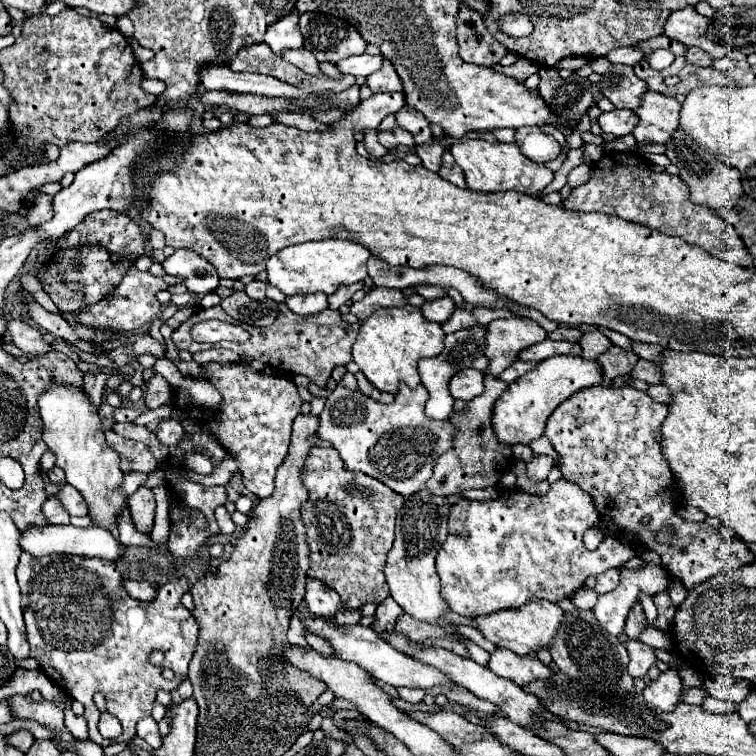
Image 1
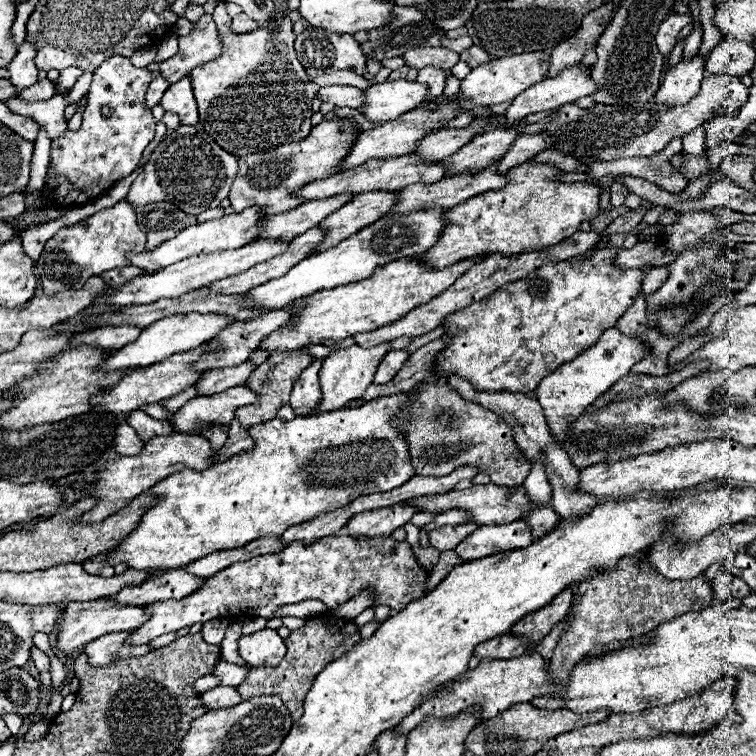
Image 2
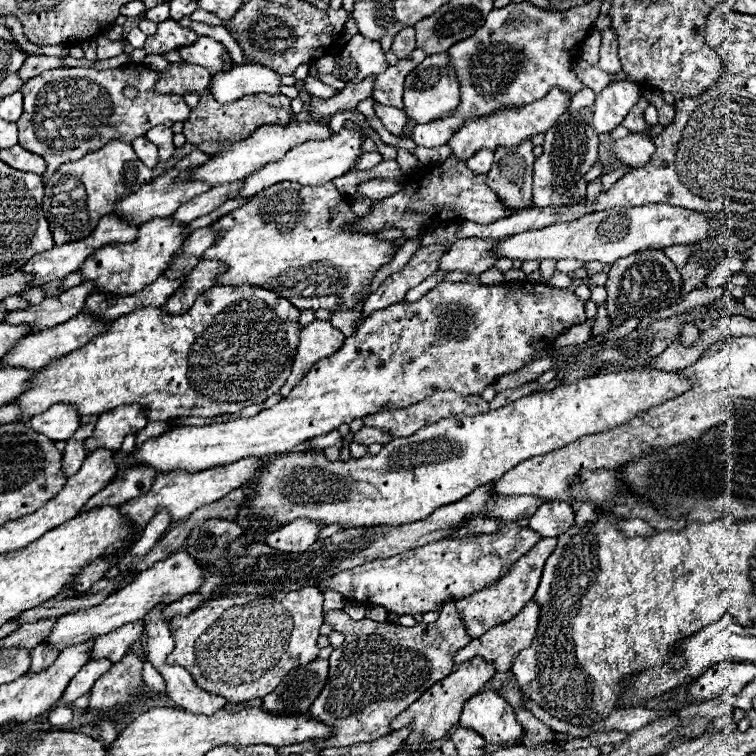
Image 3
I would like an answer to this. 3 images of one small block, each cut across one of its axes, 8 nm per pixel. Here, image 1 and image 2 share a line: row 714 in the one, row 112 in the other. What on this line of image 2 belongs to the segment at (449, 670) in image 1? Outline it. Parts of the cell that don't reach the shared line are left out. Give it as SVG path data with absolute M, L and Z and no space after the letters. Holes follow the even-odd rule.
M578 64L562 70L554 78L546 78L544 82L534 84L534 88L524 90L514 98L510 108L504 112L506 122L518 122L528 114L554 110L562 104L570 104L578 98L596 94L598 86L592 80L590 70L590 66Z

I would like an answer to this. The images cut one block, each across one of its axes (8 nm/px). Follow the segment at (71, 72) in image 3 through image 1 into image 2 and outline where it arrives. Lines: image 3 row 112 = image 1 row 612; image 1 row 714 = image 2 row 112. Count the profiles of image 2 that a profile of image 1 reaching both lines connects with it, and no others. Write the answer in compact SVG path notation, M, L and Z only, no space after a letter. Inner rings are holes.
M112 56L104 64L98 66L98 70L94 72L94 80L90 84L90 102L88 102L86 110L82 114L82 128L78 132L66 132L66 136L51 142L51 166L56 170L58 180L50 190L42 188L36 194L26 196L28 212L38 212L36 208L32 208L32 204L36 204L36 202L44 202L46 210L48 208L84 206L90 200L98 198L102 192L108 192L118 180L122 180L122 178L126 178L134 172L136 164L140 162L140 156L142 156L144 148L152 142L154 130L156 130L156 122L154 122L152 114L148 110L144 110L144 94L146 94L150 82L152 82L152 72L148 68L132 66L132 62L124 56ZM104 104L112 108L110 118L102 118L102 114L100 114L100 108Z

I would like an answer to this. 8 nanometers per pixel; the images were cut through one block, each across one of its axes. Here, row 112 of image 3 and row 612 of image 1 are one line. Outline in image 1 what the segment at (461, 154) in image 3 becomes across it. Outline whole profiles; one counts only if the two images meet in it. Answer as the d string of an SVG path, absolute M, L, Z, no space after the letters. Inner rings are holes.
M530 600L528 604L516 608L516 610L498 610L494 614L486 614L486 616L476 616L474 622L478 626L478 630L482 632L482 636L486 640L490 640L496 646L508 648L520 656L536 652L540 646L548 648L548 642L552 642L552 638L556 636L556 630L562 622L562 608L558 604L552 602L544 602L544 600Z

